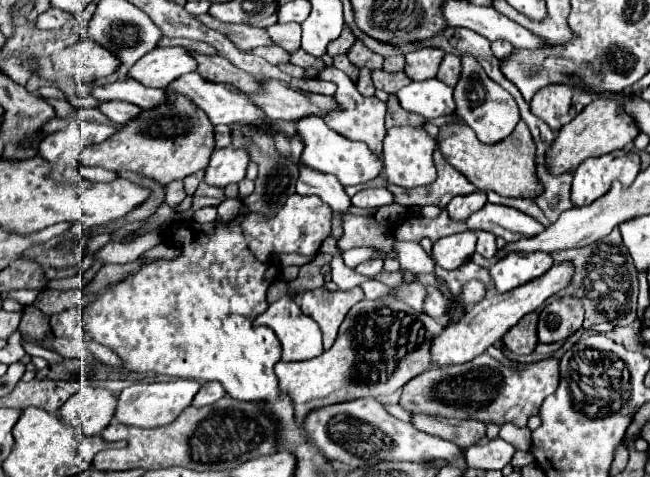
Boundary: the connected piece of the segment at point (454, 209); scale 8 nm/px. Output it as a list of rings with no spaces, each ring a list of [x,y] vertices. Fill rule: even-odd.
[[[477,190],[473,194],[465,194],[465,196],[455,196],[449,206],[447,212],[451,214],[453,220],[465,220],[469,214],[481,210],[487,204],[487,194]]]

